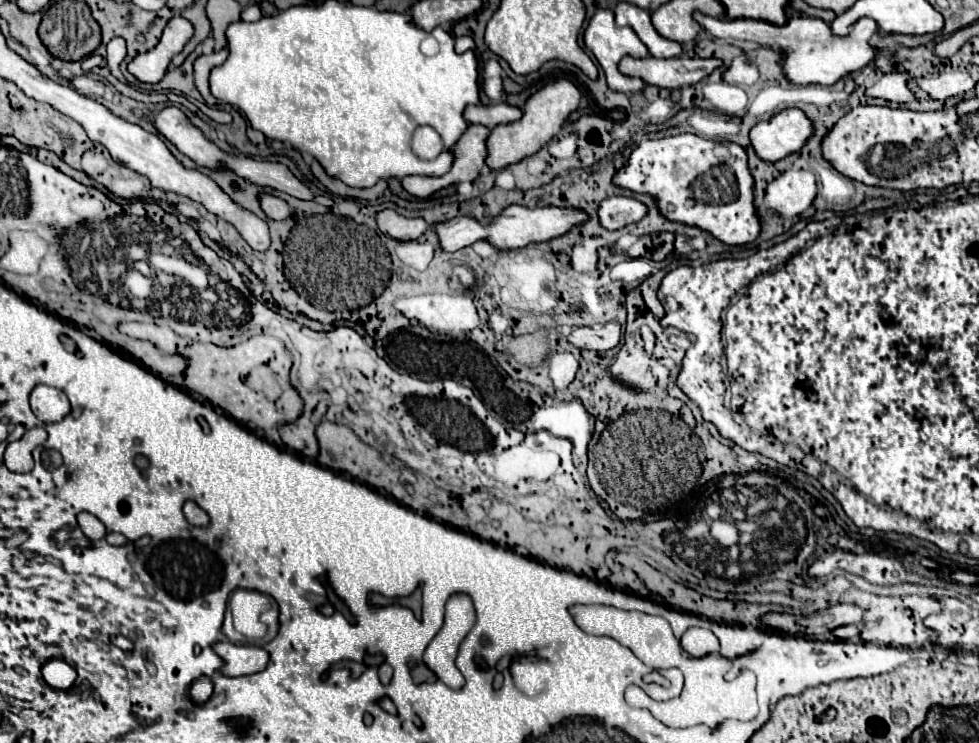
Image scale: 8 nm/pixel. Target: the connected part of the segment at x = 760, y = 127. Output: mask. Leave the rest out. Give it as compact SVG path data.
M787 108L769 120L759 122L751 130L751 144L763 160L777 162L799 152L813 134L815 126L805 112L799 108Z

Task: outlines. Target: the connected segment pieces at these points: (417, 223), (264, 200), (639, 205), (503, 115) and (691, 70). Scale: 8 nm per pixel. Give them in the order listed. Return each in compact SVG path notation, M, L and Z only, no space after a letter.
M381 210L377 214L377 224L385 236L399 242L417 240L427 230L427 222L423 218L403 218L393 210Z
M261 194L261 208L273 220L287 220L291 216L289 204L277 196L271 196L271 194Z
M613 196L601 202L597 216L601 218L601 226L607 230L619 230L633 222L639 222L647 214L647 206L635 198Z
M491 104L491 106L467 106L465 108L465 120L471 124L483 124L487 128L495 128L499 124L515 122L523 116L521 108L511 104Z
M625 56L619 62L619 70L627 76L637 76L643 82L667 90L677 90L683 86L691 86L707 78L715 68L723 66L721 60L717 58L689 58L689 56L679 56L679 58L633 58Z

